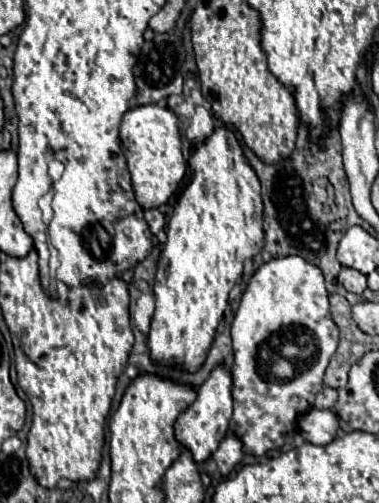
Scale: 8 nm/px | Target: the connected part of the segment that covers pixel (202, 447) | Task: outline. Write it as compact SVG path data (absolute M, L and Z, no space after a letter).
M217 364L211 370L209 378L201 384L197 400L185 412L181 412L181 416L175 422L175 438L193 454L195 462L207 460L217 450L217 444L225 438L229 430L229 420L233 414L231 388L233 388L231 372L223 364Z

